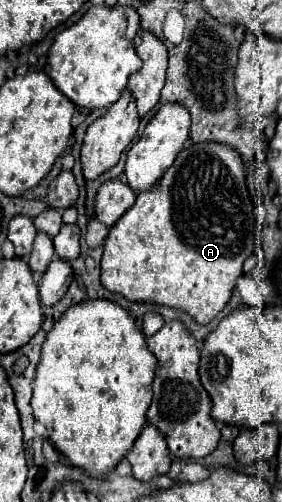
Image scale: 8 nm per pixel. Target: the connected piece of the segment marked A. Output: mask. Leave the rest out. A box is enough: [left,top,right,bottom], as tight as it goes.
[102,142,254,324]

